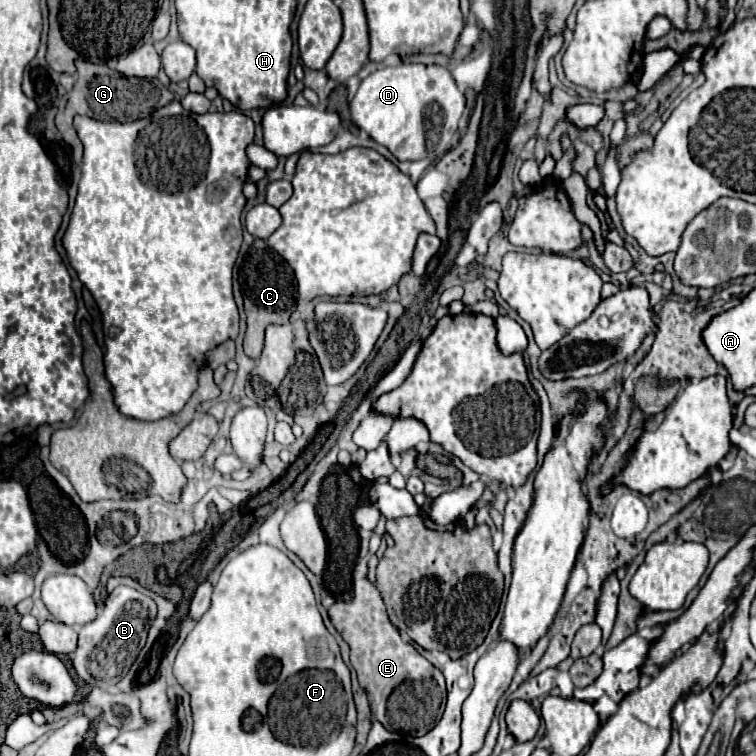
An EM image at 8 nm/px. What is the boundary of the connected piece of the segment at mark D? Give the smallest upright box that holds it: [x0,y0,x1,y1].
[350,66,466,162]

